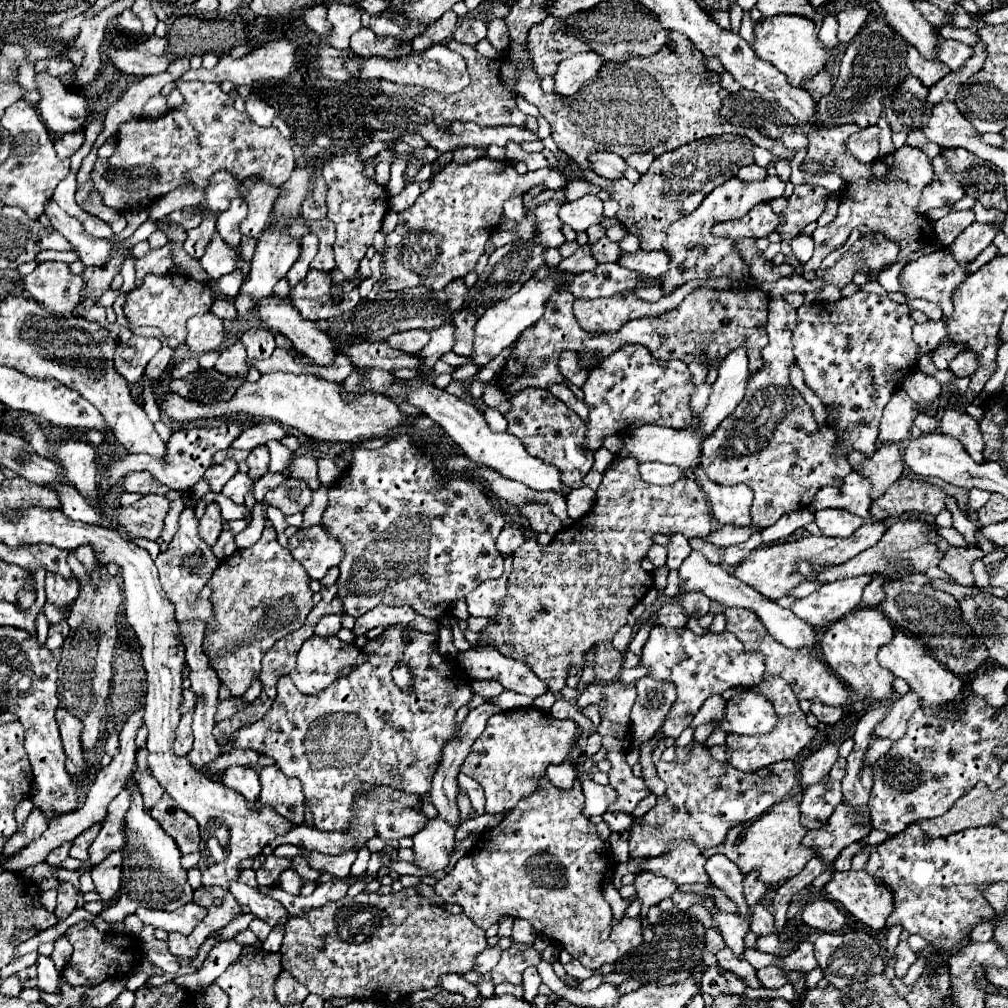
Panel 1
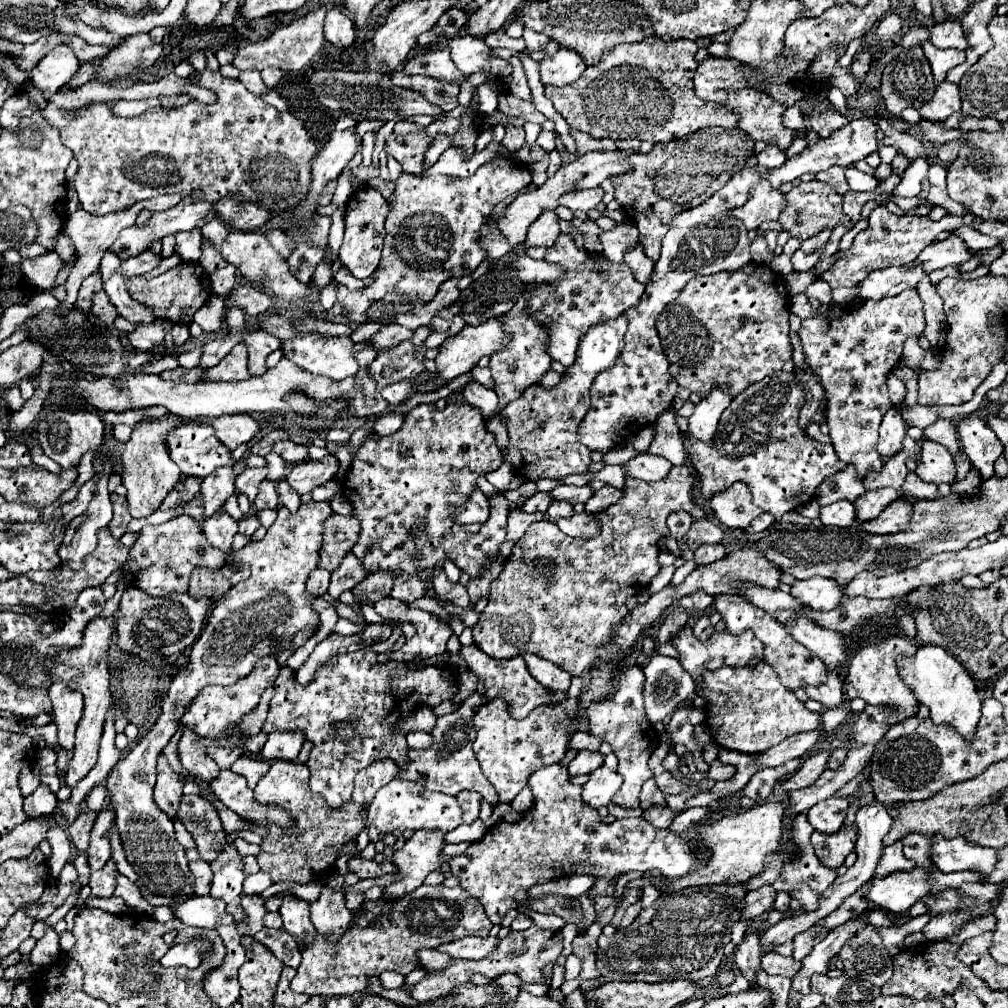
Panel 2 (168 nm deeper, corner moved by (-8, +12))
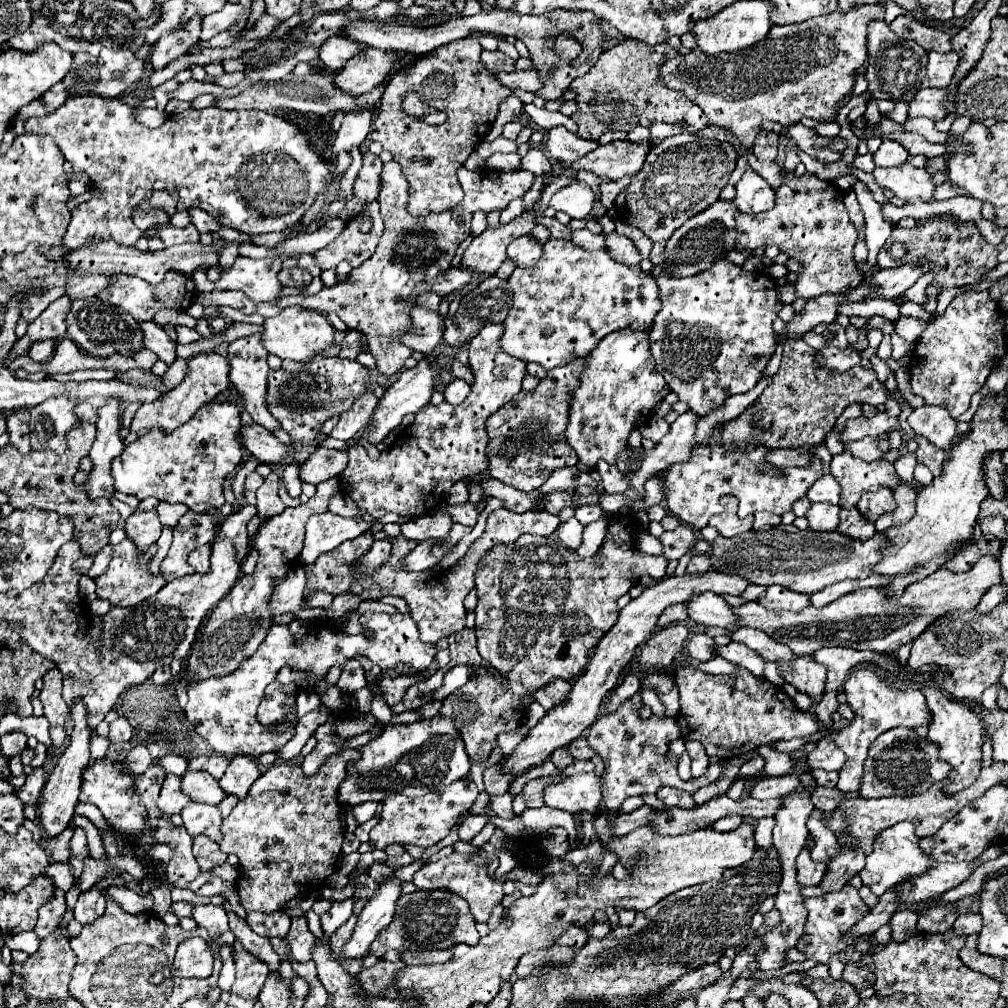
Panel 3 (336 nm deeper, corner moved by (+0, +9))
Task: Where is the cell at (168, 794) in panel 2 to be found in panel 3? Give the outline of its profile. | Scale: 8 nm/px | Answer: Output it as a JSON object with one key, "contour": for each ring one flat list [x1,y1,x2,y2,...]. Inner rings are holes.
{"contour":[[166,775,166,781,158,797,158,809,166,815,174,815,174,813,180,813,188,803,190,803,190,797,184,795,180,789,180,777]]}

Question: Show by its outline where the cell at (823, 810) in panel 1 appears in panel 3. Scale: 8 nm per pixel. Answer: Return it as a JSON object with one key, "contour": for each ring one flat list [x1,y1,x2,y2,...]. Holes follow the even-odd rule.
{"contour":[[816,809,808,819,808,829,810,829,812,839,816,841,814,851,812,851,812,859,818,863,828,863,830,859,834,859,834,855,838,855,840,845,836,843,836,837,826,827,822,817,824,817,824,813]]}

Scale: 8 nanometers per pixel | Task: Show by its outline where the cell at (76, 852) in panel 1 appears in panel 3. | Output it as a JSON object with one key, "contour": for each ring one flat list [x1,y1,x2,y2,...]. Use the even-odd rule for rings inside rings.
{"contour":[[66,827,66,831,62,831,62,835,56,835,54,839,48,839,46,841,46,851,50,853,50,857,58,863,66,863,68,857,70,857,70,851,68,851,68,843,70,843,70,837,74,835,74,827]]}

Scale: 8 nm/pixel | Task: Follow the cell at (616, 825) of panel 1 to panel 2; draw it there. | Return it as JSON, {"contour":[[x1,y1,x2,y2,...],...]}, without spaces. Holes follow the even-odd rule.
{"contour":[[709,807,688,808,688,810,680,812,680,814,672,820,670,830,674,830,674,832,684,832,684,830,688,830,688,828,696,826,698,822,702,822,702,820,706,818,706,814,708,814,708,812,710,812]]}

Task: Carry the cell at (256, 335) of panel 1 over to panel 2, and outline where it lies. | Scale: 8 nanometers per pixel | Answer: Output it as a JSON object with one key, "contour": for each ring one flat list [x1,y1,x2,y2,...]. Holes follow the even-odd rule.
{"contour":[[266,330,248,332,244,338,248,346,248,370,252,376,266,372,266,356,282,346,282,342]]}

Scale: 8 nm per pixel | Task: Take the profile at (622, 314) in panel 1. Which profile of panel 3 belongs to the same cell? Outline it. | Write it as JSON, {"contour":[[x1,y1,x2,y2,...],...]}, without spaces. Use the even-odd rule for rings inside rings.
{"contour":[[576,359,566,367,550,369,534,391,520,391,506,407,498,409,498,413,486,421,490,477,528,493,542,487,554,469,574,467,578,463,578,455,568,447,564,431,568,423,568,401,578,387,582,363,584,359]]}

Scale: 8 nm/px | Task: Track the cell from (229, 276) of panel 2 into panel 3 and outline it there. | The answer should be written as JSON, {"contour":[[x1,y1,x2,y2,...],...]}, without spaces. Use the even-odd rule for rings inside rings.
{"contour":[[234,241,234,243,218,249,218,255,220,255,218,261,220,261,222,267,230,267,230,265,236,261,236,257,238,257,238,245,240,245,240,243]]}

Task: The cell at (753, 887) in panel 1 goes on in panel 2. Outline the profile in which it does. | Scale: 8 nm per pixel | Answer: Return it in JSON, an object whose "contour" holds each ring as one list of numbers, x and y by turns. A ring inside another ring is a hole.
{"contour":[[750,920,746,924,746,934,744,934,744,940,742,944,736,946,736,952,734,952,734,962,738,964,738,968,742,970,742,974,750,980,752,986,756,986,754,982,754,972,760,970,760,958,762,958,762,948,760,948,760,938,756,934,756,926,754,926,754,920]]}

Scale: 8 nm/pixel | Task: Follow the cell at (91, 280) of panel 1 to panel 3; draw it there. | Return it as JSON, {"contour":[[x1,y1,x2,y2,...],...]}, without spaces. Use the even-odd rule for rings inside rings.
{"contour":[[60,297,60,299,52,301,42,311,42,315,32,325,28,325,26,335,14,343,14,347,10,349,8,359,12,361,20,355,26,355,26,351,30,349,30,343,34,343,34,341,42,341,42,339,62,341,66,337,64,319,66,319,68,309,70,309,70,299,68,297]]}

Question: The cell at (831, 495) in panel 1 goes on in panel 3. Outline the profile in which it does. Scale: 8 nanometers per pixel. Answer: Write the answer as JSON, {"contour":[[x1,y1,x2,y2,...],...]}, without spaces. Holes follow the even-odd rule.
{"contour":[[824,475,822,479,818,479,810,491,808,491,808,499,810,501,824,501,824,503,834,503,838,505,840,499,840,485,832,475]]}

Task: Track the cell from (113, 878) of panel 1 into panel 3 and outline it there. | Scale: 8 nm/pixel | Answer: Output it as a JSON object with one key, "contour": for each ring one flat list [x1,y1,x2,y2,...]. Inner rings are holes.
{"contour":[[86,891,78,897,78,903,74,907,74,919,82,925,90,925,104,915,104,909,106,899,100,895,100,891]]}

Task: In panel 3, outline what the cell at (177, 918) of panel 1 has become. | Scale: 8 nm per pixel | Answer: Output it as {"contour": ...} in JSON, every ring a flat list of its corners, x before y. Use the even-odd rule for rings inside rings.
{"contour":[[198,905,194,907,194,921,208,931,216,931,216,935,222,935,228,931,228,917,226,911,218,905]]}

